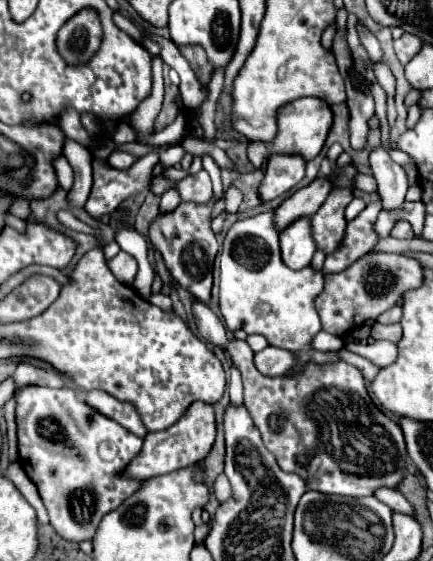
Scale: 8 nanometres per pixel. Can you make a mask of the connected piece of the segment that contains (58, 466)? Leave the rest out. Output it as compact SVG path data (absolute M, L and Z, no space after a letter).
M39 386L21 388L17 394L17 436L21 442L19 446L21 466L29 476L29 480L37 486L53 528L65 540L71 542L91 540L101 518L107 512L119 508L123 500L127 500L143 486L143 480L123 476L123 470L141 452L143 440L133 432L125 430L115 420L109 420L103 414L89 408L71 388L59 388L59 390Z

